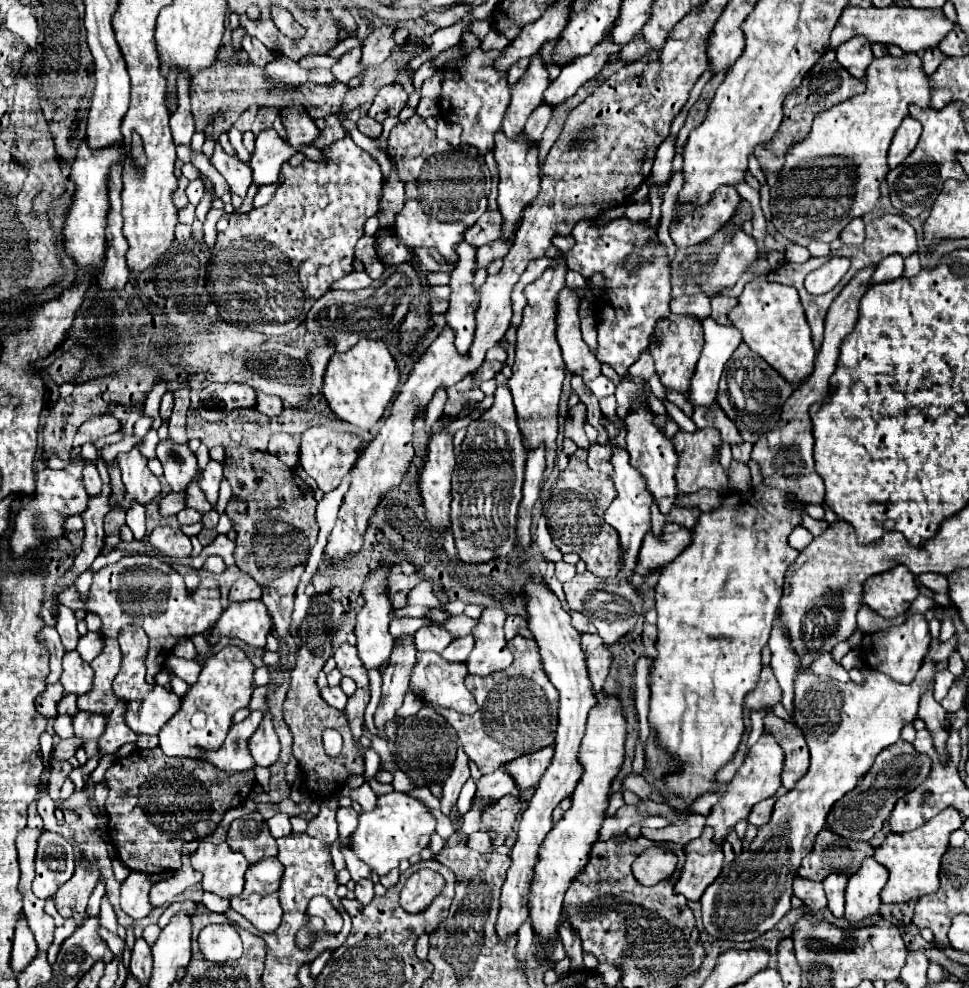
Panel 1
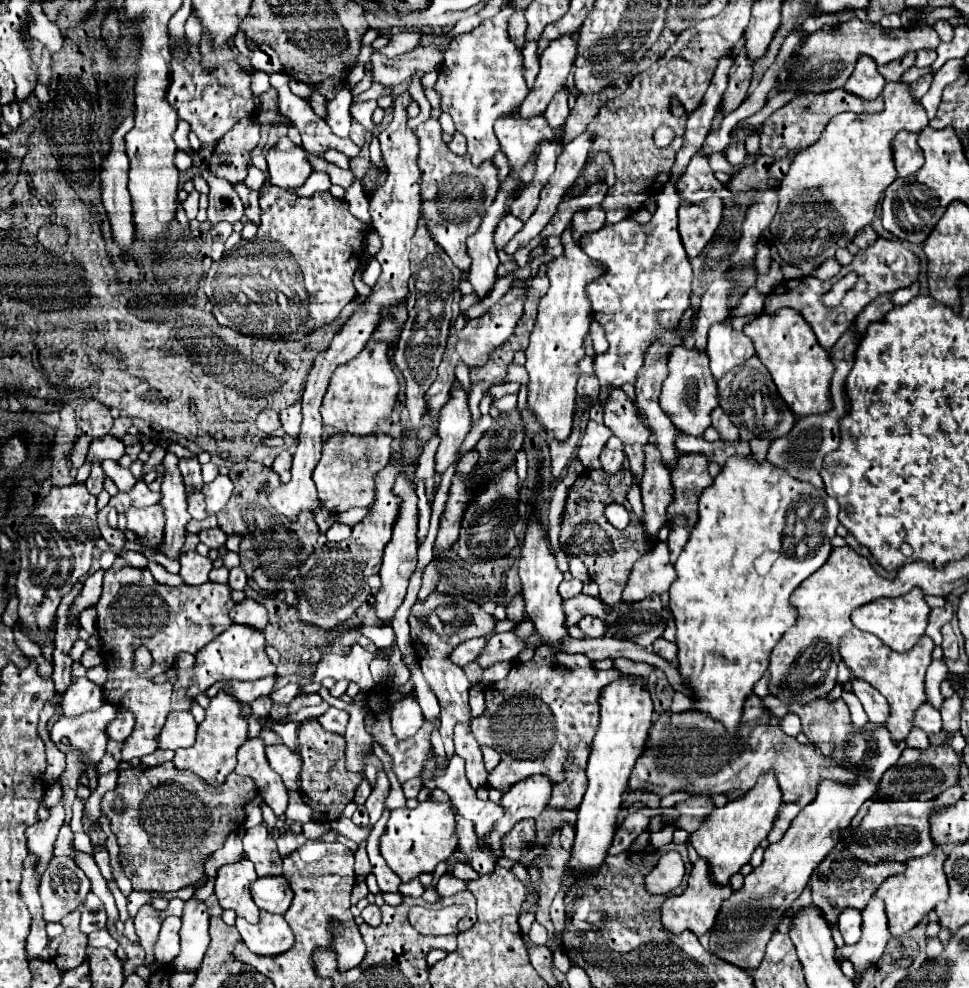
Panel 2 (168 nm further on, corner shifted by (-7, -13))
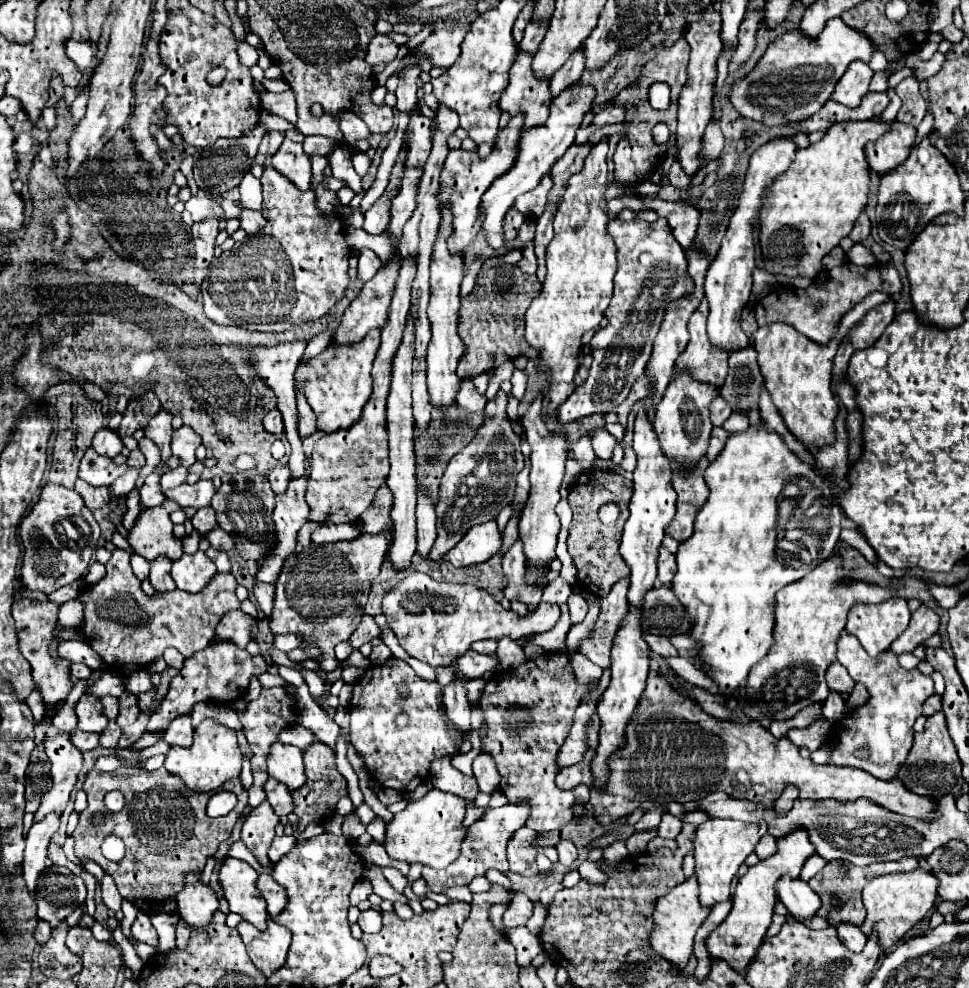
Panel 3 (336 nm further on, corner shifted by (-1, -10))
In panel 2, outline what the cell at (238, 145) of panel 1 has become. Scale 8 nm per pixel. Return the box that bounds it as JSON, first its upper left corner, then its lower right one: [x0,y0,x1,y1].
[244,165,266,191]

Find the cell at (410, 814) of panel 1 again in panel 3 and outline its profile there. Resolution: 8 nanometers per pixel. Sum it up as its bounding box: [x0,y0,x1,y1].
[384,788,466,868]

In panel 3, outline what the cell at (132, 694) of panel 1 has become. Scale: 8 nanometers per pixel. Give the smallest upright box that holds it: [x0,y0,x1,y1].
[164,714,192,748]

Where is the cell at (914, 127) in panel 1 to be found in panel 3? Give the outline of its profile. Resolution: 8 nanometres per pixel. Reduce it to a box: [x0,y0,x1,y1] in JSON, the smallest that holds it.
[866,122,916,174]

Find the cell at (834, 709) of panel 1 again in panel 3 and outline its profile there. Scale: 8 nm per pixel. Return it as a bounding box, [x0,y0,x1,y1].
[706,828,816,972]

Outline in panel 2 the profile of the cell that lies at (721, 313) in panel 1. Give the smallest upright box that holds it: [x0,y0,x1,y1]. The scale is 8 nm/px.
[736,289,764,315]

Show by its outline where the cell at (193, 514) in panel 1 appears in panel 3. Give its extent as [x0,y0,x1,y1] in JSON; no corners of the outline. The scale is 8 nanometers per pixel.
[202,526,234,550]

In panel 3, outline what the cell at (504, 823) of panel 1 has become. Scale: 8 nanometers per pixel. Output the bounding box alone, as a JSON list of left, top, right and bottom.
[508,826,538,876]

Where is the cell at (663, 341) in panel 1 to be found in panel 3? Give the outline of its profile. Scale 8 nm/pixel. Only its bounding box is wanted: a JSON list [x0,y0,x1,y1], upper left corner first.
[654,370,718,466]

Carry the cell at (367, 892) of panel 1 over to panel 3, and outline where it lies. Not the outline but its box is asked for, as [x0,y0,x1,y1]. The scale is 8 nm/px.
[358,910,382,932]

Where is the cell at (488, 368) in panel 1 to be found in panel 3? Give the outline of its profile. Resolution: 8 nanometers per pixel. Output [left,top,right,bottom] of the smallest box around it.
[458,264,540,374]

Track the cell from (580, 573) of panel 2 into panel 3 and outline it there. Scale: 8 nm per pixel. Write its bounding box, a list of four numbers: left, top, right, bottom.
[556,498,572,528]

